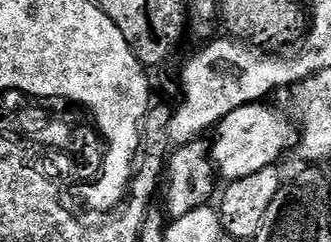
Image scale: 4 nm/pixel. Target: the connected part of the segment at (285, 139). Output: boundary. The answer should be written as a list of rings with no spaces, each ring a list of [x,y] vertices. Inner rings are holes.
[[[260,102],[241,106],[237,110],[233,110],[233,114],[226,116],[214,129],[215,144],[213,140],[210,145],[211,161],[215,163],[216,173],[222,179],[224,176],[224,181],[249,178],[249,174],[257,174],[257,170],[265,170],[278,165],[283,151],[290,144],[292,147],[293,128],[288,117],[278,107],[270,108],[269,105],[270,103]],[[286,119],[289,125],[287,125]]]

